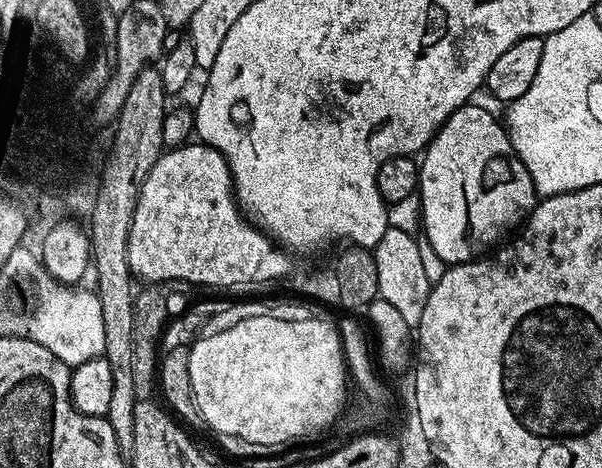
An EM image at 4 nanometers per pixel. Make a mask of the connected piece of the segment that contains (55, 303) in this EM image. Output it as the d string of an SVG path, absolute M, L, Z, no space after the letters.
M56 282L45 284L41 288L41 301L33 308L33 313L25 320L24 335L29 339L39 342L39 346L47 346L59 362L68 364L70 369L75 369L83 362L91 362L91 358L105 355L106 335L104 334L103 308L96 291L85 289L85 286L69 287Z

